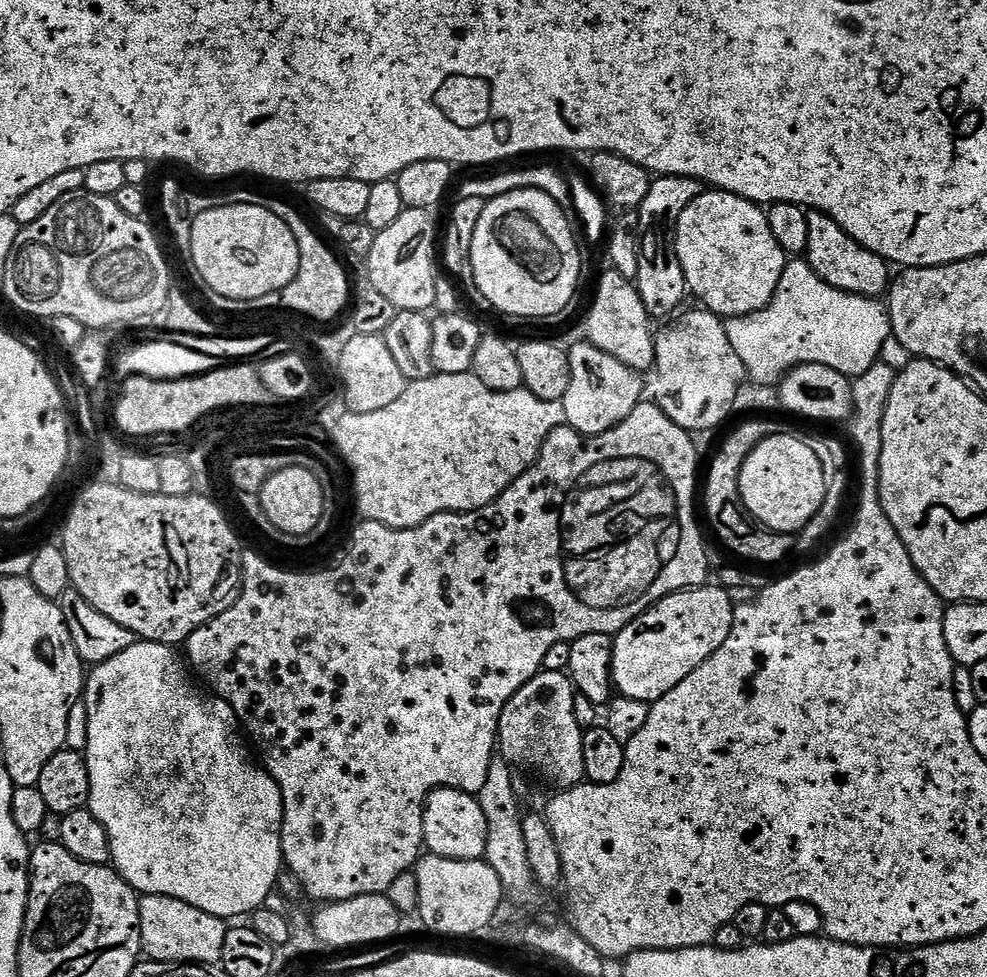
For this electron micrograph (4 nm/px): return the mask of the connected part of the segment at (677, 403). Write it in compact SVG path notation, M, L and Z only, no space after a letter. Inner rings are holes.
M697 309L680 318L675 317L660 332L657 331L654 338L656 353L654 372L657 375L653 384L652 381L650 384L652 402L658 405L672 422L690 434L718 427L731 414L735 400L737 402L739 399L740 388L747 379L745 366L726 337L724 320L708 309Z

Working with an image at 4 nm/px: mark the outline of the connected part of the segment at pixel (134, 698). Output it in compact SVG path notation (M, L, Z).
M140 640L131 644L126 650L122 650L122 654L114 654L114 658L95 665L87 673L82 697L82 702L88 711L86 759L90 774L90 798L87 809L94 814L94 818L98 818L98 822L102 822L110 838L111 863L137 894L178 898L198 910L206 910L206 914L214 914L219 920L232 922L235 921L232 920L235 916L251 917L256 909L265 907L269 896L273 895L275 888L272 887L275 886L276 879L280 876L280 868L282 872L284 864L280 841L280 831L284 821L284 799L276 779L269 774L267 768L258 763L255 755L252 757L248 753L248 748L244 745L242 725L236 719L236 712L224 697L205 691L194 679L189 665L181 657L181 661L176 657L176 652L175 647L167 644Z

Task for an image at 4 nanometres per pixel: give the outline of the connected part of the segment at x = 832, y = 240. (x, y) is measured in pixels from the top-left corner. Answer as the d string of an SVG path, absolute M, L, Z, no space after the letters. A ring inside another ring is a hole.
M809 211L808 229L810 230L806 253L808 265L830 286L843 292L854 292L859 296L873 298L883 297L889 291L888 261L866 250L854 238L850 238L850 234L846 234L846 230L842 230L842 226L834 222L834 218L830 218L825 212Z

